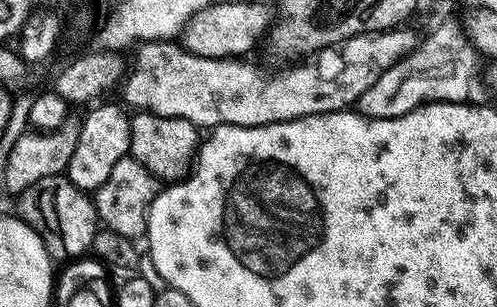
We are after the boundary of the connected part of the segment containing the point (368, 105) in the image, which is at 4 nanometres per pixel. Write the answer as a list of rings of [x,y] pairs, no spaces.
[[[459,21],[444,22],[425,42],[423,39],[417,45],[413,54],[382,72],[374,85],[362,92],[355,109],[368,118],[397,118],[427,102],[463,102],[472,90],[480,62],[481,55],[472,46],[463,25]]]

